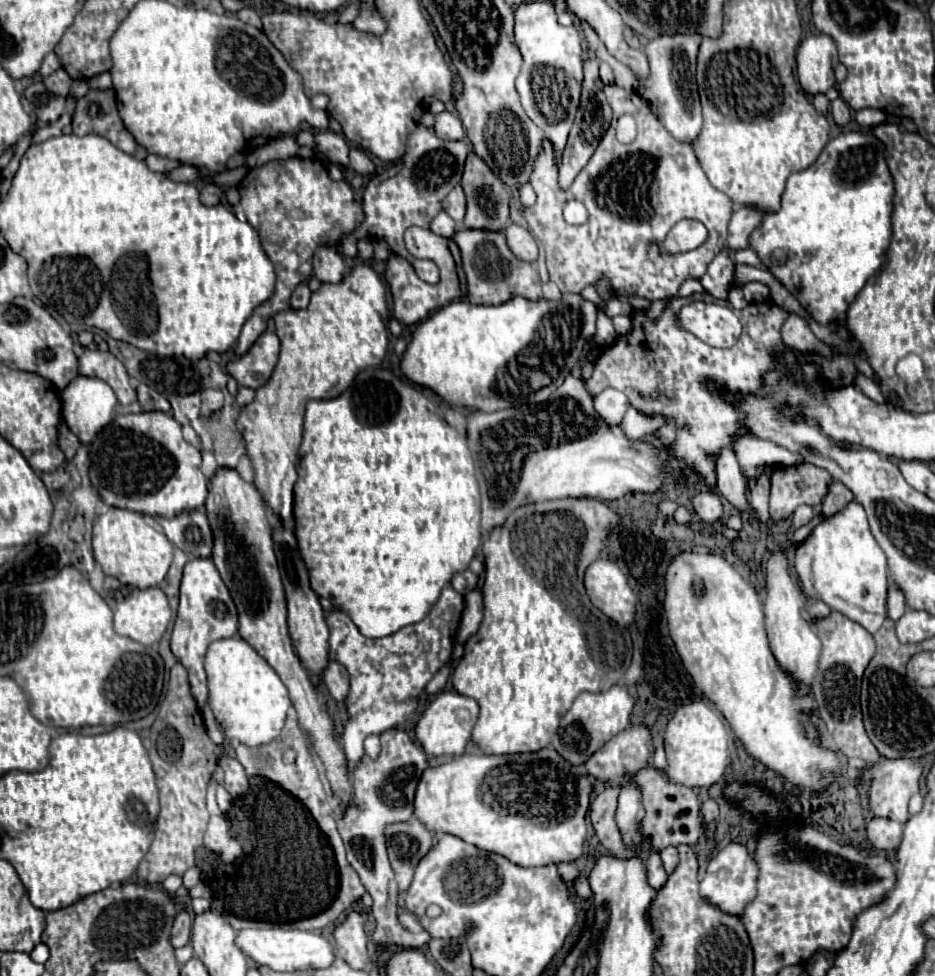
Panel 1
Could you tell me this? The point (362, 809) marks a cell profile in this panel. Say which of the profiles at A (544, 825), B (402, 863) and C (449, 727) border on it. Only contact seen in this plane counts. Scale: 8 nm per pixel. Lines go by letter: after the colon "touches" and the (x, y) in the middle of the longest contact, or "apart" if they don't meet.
A: touches (417, 787)
B: touches (388, 854)
C: touches (423, 749)

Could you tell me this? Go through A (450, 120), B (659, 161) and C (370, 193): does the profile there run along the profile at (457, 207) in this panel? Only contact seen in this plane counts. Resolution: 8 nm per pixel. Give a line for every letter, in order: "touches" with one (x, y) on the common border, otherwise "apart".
A: apart
B: apart
C: touches (447, 194)

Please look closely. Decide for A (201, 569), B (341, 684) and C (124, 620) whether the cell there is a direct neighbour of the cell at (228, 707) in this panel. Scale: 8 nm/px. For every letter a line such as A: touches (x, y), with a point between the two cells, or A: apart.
A: touches (204, 663)
B: apart
C: apart

